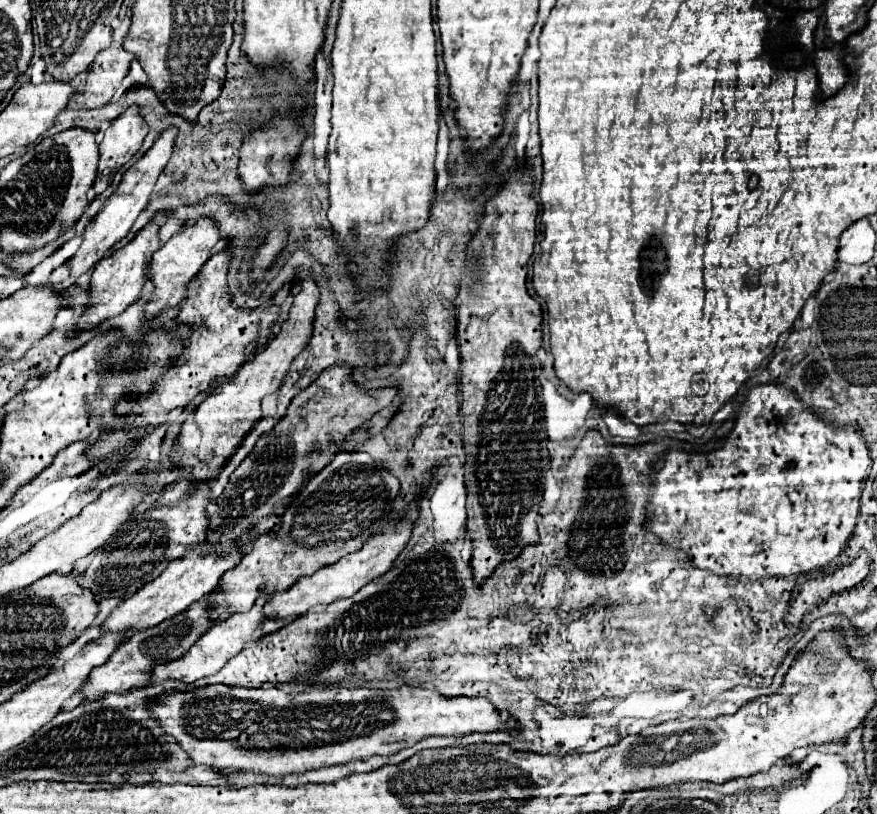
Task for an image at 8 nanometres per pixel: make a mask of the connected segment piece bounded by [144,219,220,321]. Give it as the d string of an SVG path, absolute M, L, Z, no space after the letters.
M200 219L196 225L186 227L184 231L176 233L162 249L154 253L152 263L150 263L150 275L148 275L148 279L154 285L154 291L150 295L150 303L144 305L144 321L148 317L154 319L162 311L182 303L182 299L186 297L186 283L190 283L190 279L202 269L202 265L210 257L210 249L216 247L218 241L220 241L218 227L208 219Z

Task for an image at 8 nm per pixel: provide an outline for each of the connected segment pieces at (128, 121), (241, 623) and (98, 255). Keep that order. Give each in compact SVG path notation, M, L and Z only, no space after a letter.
M138 107L126 109L118 119L110 123L100 143L98 177L94 181L96 195L100 195L112 183L110 177L114 177L118 169L132 159L132 155L136 155L136 151L142 147L146 131L148 125L140 117Z
M260 595L258 603L254 603L254 607L248 613L238 613L238 615L230 615L230 619L224 619L222 623L214 623L180 659L164 663L160 667L154 667L152 671L152 683L164 683L166 679L178 679L178 681L186 681L188 685L206 677L206 675L214 675L216 671L220 671L234 655L240 653L240 649L250 643L256 641L260 637L264 637L266 633L270 633L274 629L274 621L268 621L262 615L262 607L266 603L266 597Z
M174 127L166 129L160 135L160 139L150 147L150 151L124 173L118 189L110 195L110 199L104 203L104 207L98 211L98 215L88 223L88 227L84 231L84 241L82 241L78 253L70 261L70 273L74 277L80 277L86 271L90 271L98 261L102 261L104 257L108 257L108 253L110 253L110 249L112 249L114 243L118 243L120 239L124 239L128 235L128 231L134 225L136 217L146 209L148 199L150 199L150 195L154 191L154 185L156 185L160 173L164 171L164 167L166 167L166 163L168 163L168 159L172 155L174 135L176 135Z

